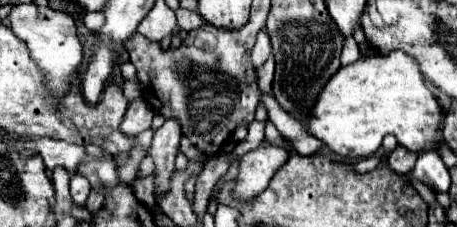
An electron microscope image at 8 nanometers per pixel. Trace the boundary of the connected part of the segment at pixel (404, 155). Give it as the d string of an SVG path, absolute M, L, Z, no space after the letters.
M396 146L388 156L388 164L398 174L408 174L412 170L412 166L416 164L416 158L418 158L418 152L410 152L404 146Z

